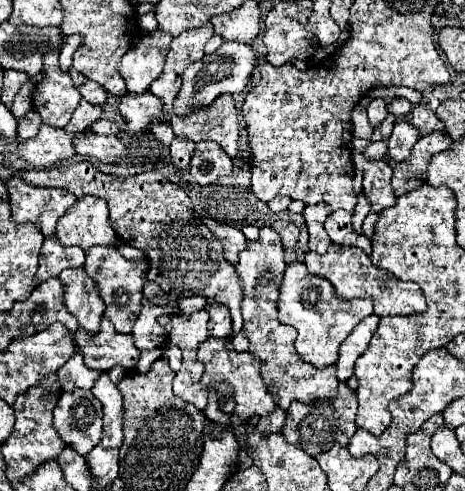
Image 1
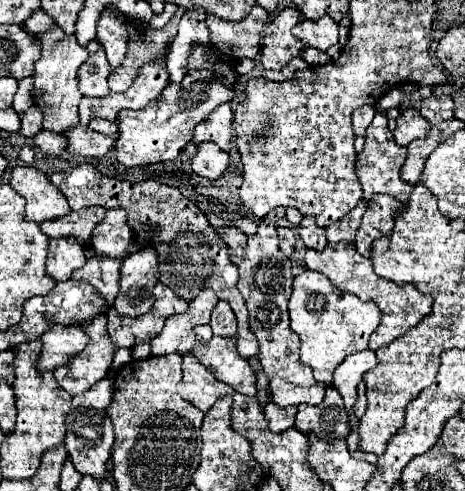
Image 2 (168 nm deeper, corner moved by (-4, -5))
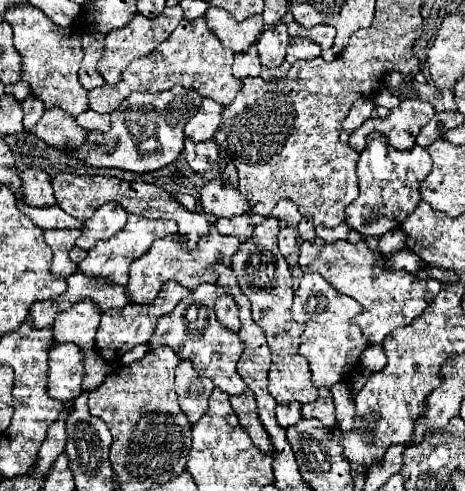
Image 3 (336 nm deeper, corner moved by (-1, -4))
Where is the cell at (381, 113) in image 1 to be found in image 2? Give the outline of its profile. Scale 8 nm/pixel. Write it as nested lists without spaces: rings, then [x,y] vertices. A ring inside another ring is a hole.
[[[376,112],[374,120],[366,132],[366,146],[364,146],[362,154],[358,154],[358,162],[356,162],[356,174],[358,174],[362,190],[364,190],[364,200],[372,200],[374,194],[390,194],[390,196],[398,198],[404,208],[408,202],[408,196],[412,192],[412,186],[400,178],[400,168],[402,168],[404,160],[406,160],[406,148],[402,148],[394,142],[392,132],[388,130],[386,114]]]

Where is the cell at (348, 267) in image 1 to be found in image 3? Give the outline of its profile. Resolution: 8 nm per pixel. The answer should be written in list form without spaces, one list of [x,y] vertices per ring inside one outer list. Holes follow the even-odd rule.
[[[305,241],[299,251],[299,265],[305,273],[323,275],[339,293],[353,297],[363,305],[363,313],[357,315],[353,323],[361,327],[369,343],[381,343],[393,329],[411,325],[411,321],[419,317],[441,291],[437,279],[419,281],[409,271],[387,271],[385,255],[371,251],[365,241]]]

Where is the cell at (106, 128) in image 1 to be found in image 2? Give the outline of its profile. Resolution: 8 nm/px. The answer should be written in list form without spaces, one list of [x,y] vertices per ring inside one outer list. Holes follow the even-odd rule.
[[[102,118],[90,120],[88,128],[94,130],[94,132],[100,132],[100,134],[106,134],[106,136],[116,136],[116,132],[118,132],[118,128],[116,128],[114,122],[108,122],[108,120],[102,120]]]

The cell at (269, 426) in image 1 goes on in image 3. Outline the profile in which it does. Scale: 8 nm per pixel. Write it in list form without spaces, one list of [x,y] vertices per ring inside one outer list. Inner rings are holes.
[[[283,403],[283,405],[277,405],[275,409],[277,413],[277,421],[281,427],[291,427],[295,425],[299,419],[303,419],[301,415],[301,403]]]

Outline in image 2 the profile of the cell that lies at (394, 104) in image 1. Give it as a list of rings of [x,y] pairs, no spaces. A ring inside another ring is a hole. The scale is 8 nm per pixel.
[[[394,88],[394,90],[390,90],[388,94],[384,94],[378,100],[378,108],[382,112],[388,112],[390,108],[400,108],[402,106],[402,100],[404,100],[404,92],[400,88]]]

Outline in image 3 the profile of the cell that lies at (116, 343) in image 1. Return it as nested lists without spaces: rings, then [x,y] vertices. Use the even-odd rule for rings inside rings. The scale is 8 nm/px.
[[[75,343],[53,345],[49,351],[49,383],[51,399],[69,401],[81,395],[83,353]]]

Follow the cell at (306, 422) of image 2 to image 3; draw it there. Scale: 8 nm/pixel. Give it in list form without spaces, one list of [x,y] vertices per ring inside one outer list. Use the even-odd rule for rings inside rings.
[[[317,399],[313,403],[303,405],[303,417],[315,417],[319,419],[323,425],[333,425],[335,423],[335,405],[333,399]]]

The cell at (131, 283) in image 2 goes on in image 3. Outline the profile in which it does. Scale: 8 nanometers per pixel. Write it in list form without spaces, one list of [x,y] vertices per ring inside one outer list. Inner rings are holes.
[[[211,225],[209,235],[205,235],[197,247],[193,251],[183,247],[183,237],[163,237],[157,239],[153,243],[153,247],[141,257],[135,259],[131,263],[131,275],[129,275],[129,283],[127,283],[127,291],[133,299],[133,303],[151,303],[159,289],[167,283],[167,281],[175,281],[181,283],[189,289],[199,287],[201,283],[217,283],[217,273],[213,271],[215,263],[223,263],[227,267],[231,267],[231,257],[235,255],[235,251],[239,249],[241,239],[233,237],[233,235],[221,235],[219,231],[215,231],[215,225]]]

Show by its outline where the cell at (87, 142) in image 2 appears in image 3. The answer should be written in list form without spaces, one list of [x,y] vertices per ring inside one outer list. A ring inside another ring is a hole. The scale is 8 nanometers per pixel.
[[[59,107],[47,109],[33,127],[33,133],[47,145],[61,149],[81,145],[87,135],[87,131],[75,123],[75,117],[67,115],[67,111],[59,111]]]

